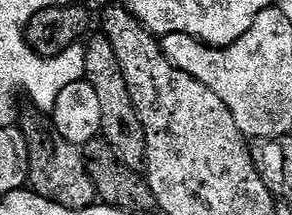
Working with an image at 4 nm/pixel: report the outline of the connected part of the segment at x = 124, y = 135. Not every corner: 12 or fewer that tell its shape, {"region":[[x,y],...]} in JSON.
{"region":[[87,40],[84,79],[101,136],[128,168],[145,166],[145,129],[113,45]]}

